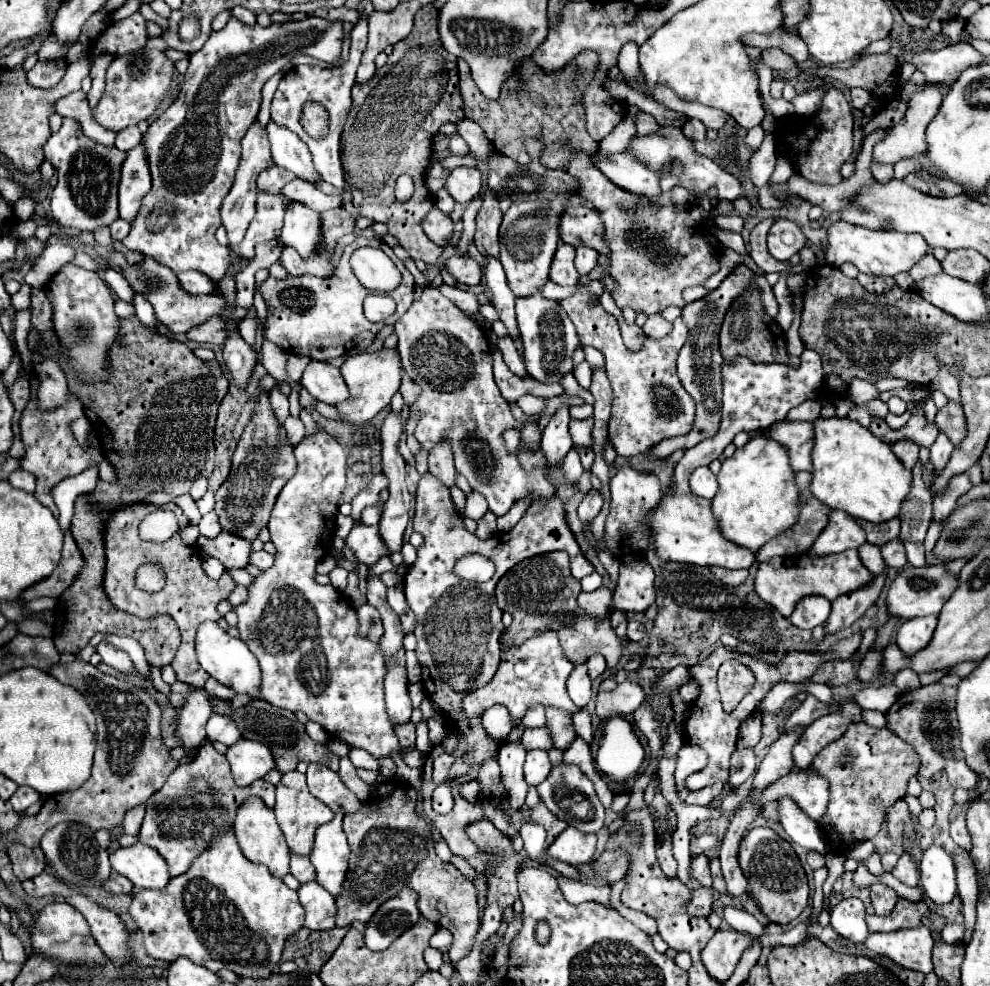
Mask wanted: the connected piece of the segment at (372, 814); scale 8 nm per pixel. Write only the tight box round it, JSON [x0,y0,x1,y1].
[336,783,480,963]

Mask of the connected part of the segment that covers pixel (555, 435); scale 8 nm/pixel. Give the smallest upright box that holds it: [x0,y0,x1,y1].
[542,407,572,483]

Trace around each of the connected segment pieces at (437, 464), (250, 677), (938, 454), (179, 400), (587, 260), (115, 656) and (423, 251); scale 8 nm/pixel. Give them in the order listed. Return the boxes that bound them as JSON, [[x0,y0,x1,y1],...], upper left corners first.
[[428,441,456,489],[196,621,262,699],[930,433,954,469],[52,317,229,667],[574,247,598,275],[96,641,134,673],[340,5,462,265]]

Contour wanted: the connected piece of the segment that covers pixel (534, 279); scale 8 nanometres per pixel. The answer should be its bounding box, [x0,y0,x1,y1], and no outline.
[500,193,572,297]

